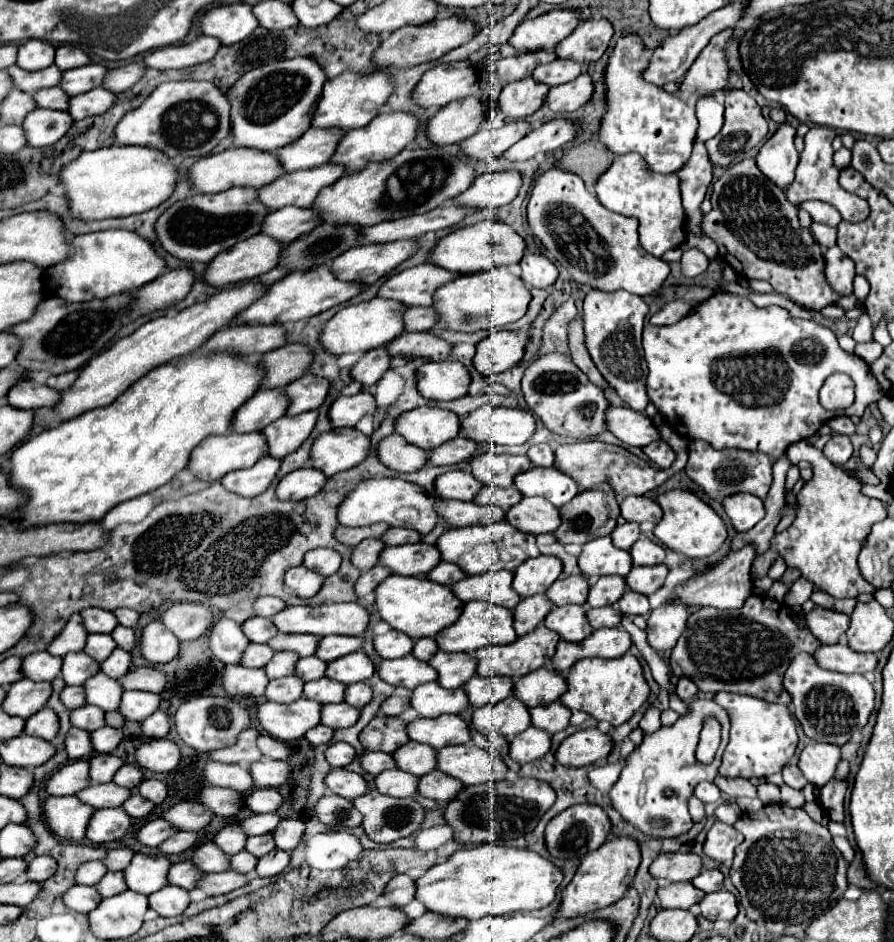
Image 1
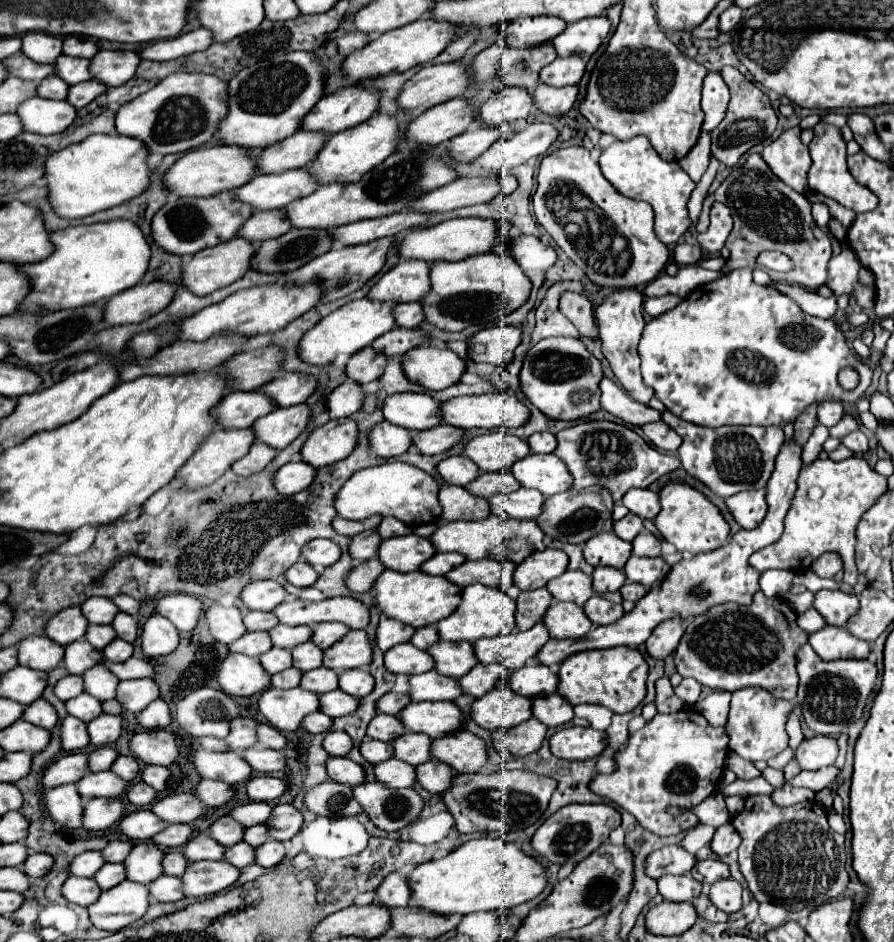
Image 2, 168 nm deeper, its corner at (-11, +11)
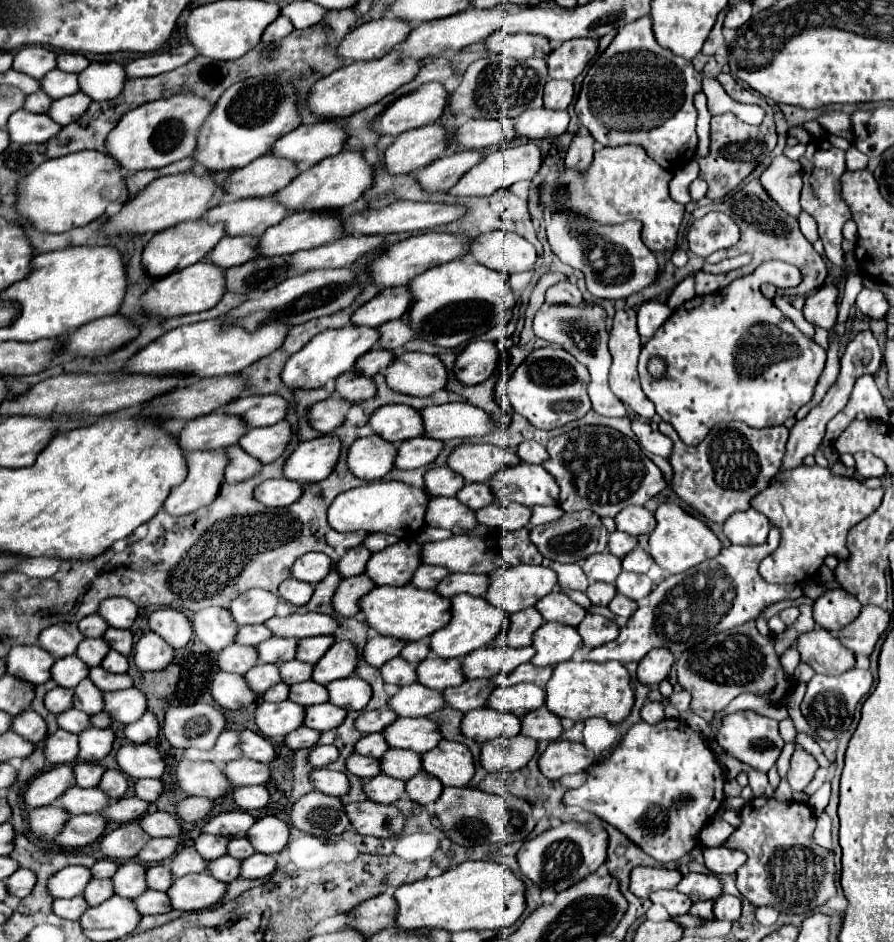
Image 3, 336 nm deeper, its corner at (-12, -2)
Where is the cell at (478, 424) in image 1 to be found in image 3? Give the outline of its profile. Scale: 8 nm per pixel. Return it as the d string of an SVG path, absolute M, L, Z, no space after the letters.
M463 401L419 409L423 419L423 435L439 441L483 437L493 431L495 421L479 407Z

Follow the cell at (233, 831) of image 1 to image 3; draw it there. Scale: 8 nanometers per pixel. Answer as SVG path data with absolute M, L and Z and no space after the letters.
M199 835L199 839L195 841L195 849L197 853L205 859L205 861L213 861L215 857L221 857L227 853L227 839L225 837L217 837L217 835Z

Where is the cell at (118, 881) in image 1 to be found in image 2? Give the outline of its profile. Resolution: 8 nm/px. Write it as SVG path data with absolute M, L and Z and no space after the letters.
M104 864L94 878L102 890L110 890L126 880L126 868L122 864Z

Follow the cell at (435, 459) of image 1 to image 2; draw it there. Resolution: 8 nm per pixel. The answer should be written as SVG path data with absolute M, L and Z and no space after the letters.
M440 424L436 428L416 432L414 446L422 454L442 454L442 452L448 452L454 444L458 444L462 440L462 436L464 436L464 430L452 428L448 424Z

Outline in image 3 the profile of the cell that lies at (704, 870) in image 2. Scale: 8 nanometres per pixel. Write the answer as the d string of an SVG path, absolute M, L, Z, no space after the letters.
M687 873L679 885L677 891L685 893L693 903L717 899L721 895L721 881L715 875L701 875L701 873Z

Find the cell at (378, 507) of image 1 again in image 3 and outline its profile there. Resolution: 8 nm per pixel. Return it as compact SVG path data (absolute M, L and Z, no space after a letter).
M373 481L367 485L361 485L357 489L345 491L335 497L335 501L329 505L327 521L335 531L357 531L363 529L367 533L391 533L399 539L413 539L423 527L425 527L425 509L427 509L429 497L423 489L417 489L413 485L401 483L401 481Z

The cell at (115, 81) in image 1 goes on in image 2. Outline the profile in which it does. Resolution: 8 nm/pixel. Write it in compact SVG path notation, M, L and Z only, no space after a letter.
M100 50L92 58L92 74L96 80L108 86L126 84L140 64L136 52L118 52L118 50Z

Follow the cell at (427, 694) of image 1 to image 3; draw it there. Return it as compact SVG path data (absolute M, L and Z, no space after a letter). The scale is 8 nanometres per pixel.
M419 683L401 687L397 695L389 699L389 709L399 717L425 717L435 713L445 705L439 691L423 687Z

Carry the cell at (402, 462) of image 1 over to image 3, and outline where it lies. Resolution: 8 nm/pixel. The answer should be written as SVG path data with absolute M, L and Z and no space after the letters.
M369 435L353 441L347 449L349 471L363 481L383 479L393 469L397 447L379 435Z

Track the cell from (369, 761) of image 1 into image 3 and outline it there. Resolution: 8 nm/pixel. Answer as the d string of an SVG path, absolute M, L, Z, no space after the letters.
M351 753L345 761L345 767L349 773L361 777L361 779L371 779L375 775L381 773L379 769L379 761L373 759L373 757L365 757L365 755L357 755L357 753Z

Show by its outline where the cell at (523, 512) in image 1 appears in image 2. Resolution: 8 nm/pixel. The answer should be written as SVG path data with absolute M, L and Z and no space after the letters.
M520 488L512 494L496 494L492 502L492 510L498 516L510 516L510 518L538 518L544 506L542 492Z

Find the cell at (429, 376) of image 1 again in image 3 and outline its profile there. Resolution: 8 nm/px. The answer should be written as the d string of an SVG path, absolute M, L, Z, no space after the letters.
M401 353L385 371L387 385L403 395L427 397L445 387L447 371L437 355Z

